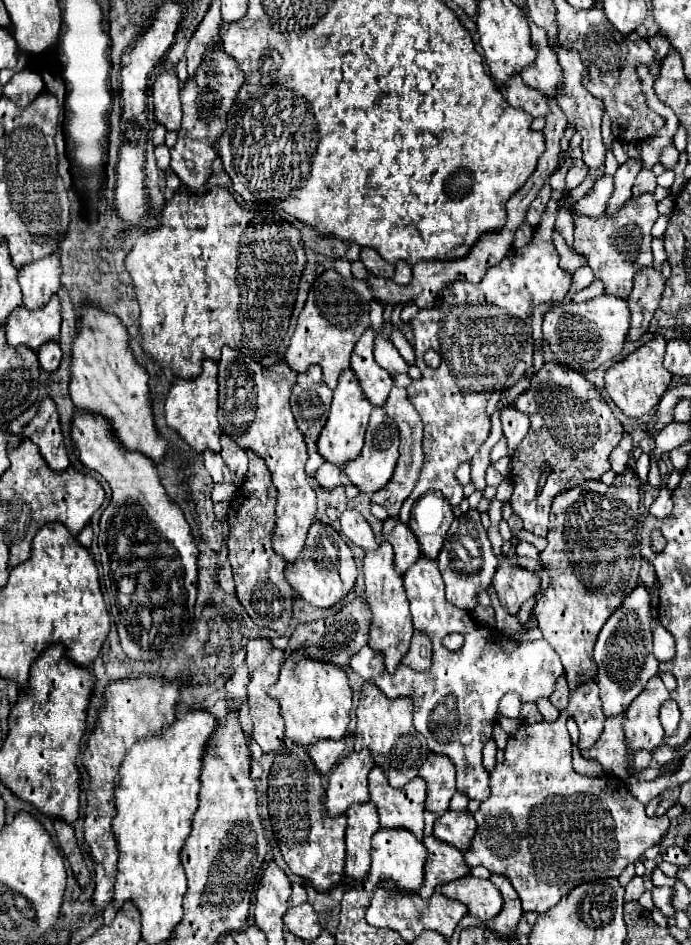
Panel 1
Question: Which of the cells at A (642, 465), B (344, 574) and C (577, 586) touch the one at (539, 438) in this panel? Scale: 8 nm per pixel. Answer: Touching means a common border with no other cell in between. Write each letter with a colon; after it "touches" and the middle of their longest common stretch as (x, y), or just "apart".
A: apart
B: apart
C: touches (564, 492)

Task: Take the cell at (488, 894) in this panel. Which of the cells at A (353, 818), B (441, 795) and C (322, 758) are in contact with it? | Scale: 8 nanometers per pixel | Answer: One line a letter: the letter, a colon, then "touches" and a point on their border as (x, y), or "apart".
A: apart
B: apart
C: apart

